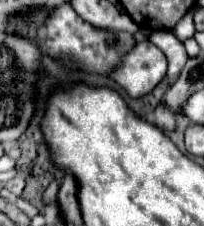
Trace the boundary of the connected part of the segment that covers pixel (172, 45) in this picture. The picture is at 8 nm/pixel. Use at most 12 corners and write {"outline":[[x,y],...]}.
{"outline":[[152,31],[150,41],[166,53],[172,83],[188,61],[184,43],[170,31]]}

